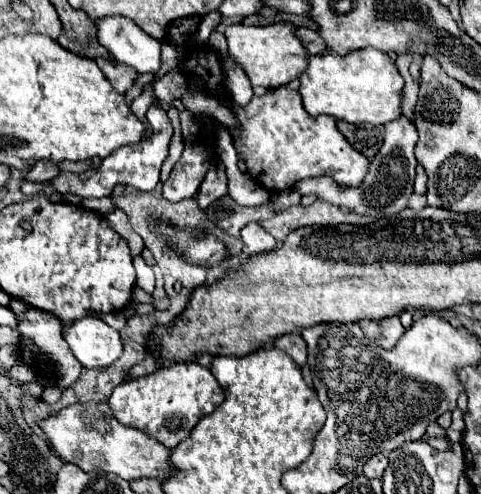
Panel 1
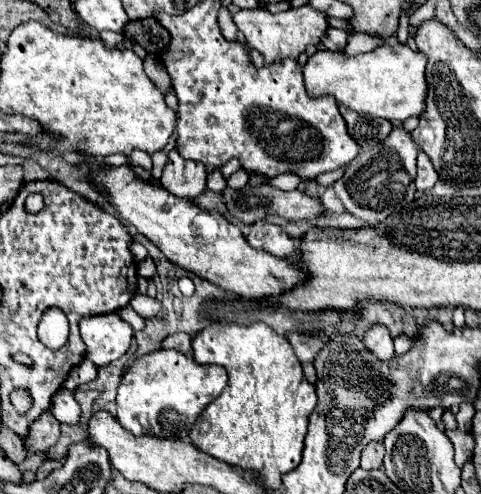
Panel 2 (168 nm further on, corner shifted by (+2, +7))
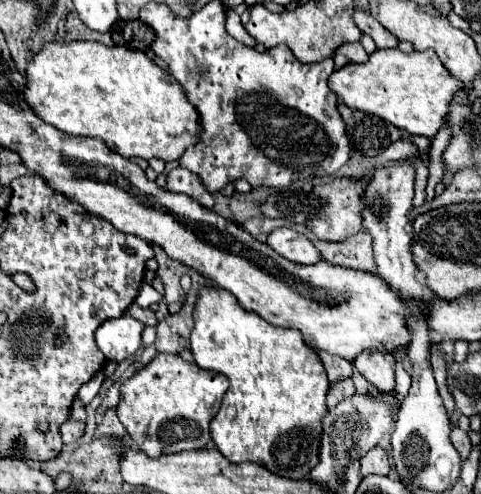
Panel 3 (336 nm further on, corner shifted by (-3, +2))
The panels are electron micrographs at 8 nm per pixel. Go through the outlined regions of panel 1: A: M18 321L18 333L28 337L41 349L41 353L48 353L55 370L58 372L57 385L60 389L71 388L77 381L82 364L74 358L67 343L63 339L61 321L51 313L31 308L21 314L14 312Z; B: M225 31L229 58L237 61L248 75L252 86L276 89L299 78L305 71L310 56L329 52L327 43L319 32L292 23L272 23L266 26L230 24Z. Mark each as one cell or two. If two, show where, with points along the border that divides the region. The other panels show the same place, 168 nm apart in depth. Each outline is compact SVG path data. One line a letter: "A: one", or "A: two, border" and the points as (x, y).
A: one
B: two, border (298, 27), (296, 34), (311, 55)

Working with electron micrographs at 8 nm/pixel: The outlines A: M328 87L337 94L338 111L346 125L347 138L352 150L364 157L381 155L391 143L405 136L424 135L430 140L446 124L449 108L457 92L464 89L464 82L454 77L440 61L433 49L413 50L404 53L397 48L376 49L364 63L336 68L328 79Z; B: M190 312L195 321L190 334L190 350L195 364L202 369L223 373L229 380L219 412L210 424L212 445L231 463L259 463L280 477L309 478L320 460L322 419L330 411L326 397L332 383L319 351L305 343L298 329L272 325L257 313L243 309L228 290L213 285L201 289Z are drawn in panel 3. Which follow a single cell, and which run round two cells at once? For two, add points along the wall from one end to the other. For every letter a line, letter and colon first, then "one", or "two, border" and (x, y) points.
A: two, border (339, 101), (344, 102), (352, 109), (363, 110), (394, 124), (405, 135)
B: one

